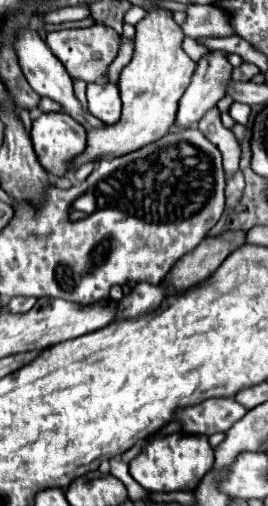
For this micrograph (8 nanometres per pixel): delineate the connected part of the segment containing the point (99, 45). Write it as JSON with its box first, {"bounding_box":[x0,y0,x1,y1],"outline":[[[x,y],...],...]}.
{"bounding_box":[48,24,120,82],"outline":[[[94,24],[90,28],[76,28],[76,30],[60,30],[60,32],[50,32],[48,34],[48,46],[60,58],[68,74],[76,80],[84,82],[98,82],[106,76],[108,66],[112,60],[118,56],[120,50],[120,34],[104,24]]]}

